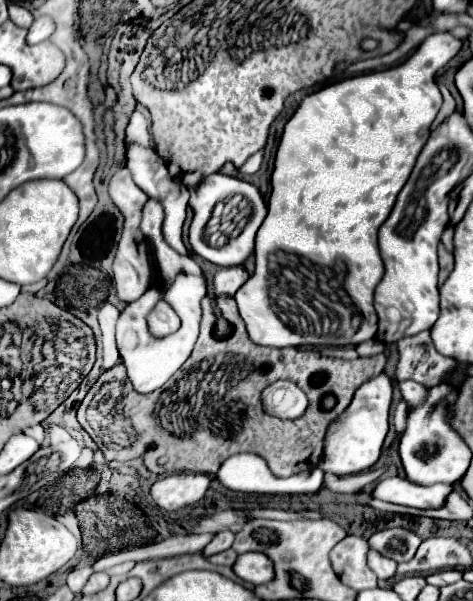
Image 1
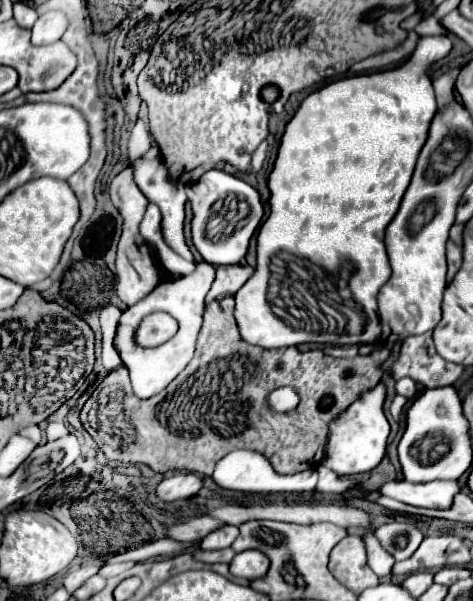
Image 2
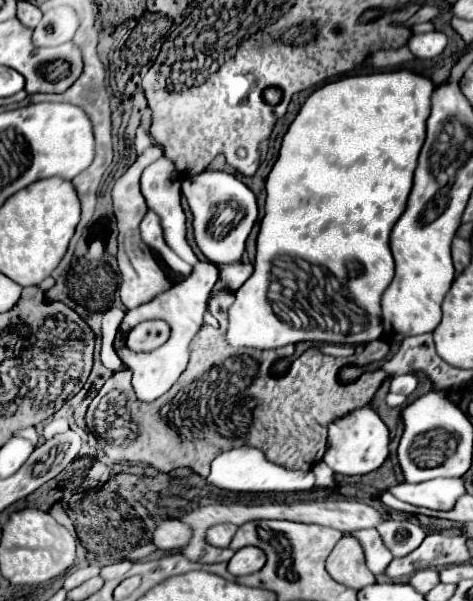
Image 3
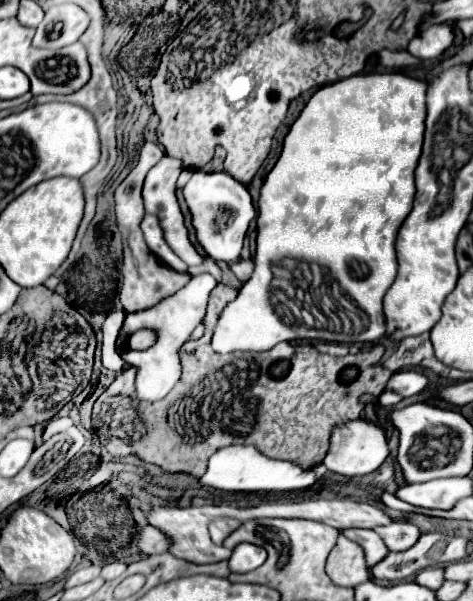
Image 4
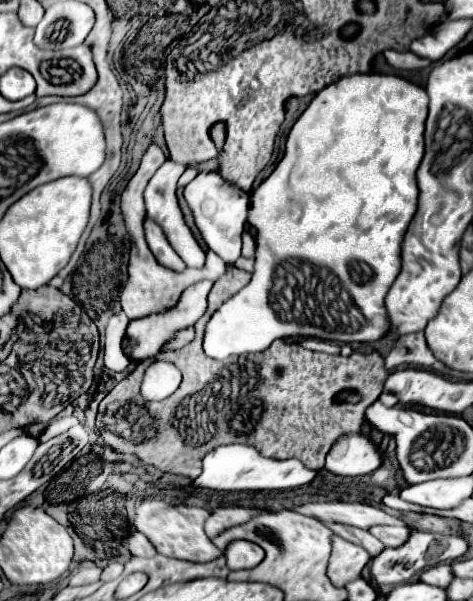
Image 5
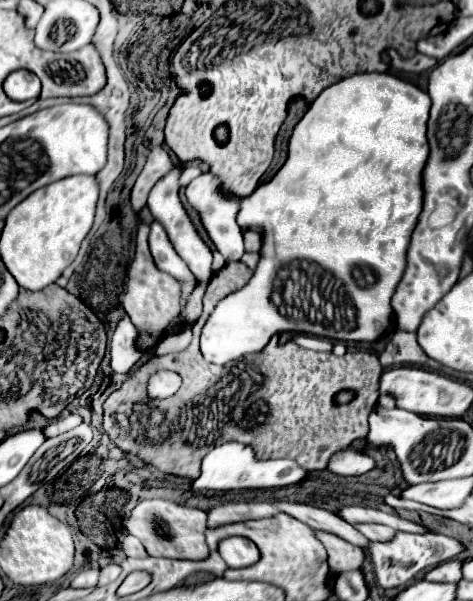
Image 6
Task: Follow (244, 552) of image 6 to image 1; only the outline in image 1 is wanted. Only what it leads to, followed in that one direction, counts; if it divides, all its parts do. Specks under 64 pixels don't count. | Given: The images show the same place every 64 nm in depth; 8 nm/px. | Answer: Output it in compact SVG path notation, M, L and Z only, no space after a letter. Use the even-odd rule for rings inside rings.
M248 552L248 554L240 554L232 566L234 574L250 584L266 584L272 580L272 560L264 554L258 552Z

